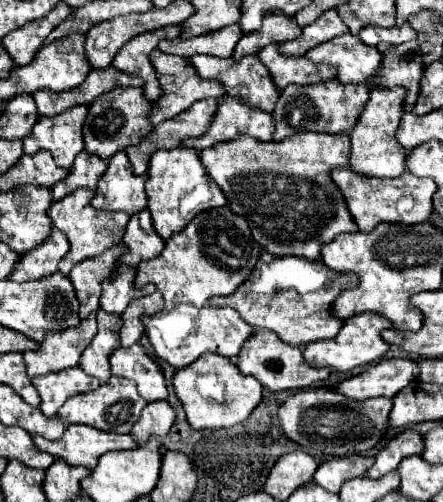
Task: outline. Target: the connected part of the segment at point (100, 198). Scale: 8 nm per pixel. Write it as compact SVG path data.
M118 151L102 175L92 199L92 207L100 211L122 211L134 215L146 207L144 193L146 175L134 175L124 151Z

